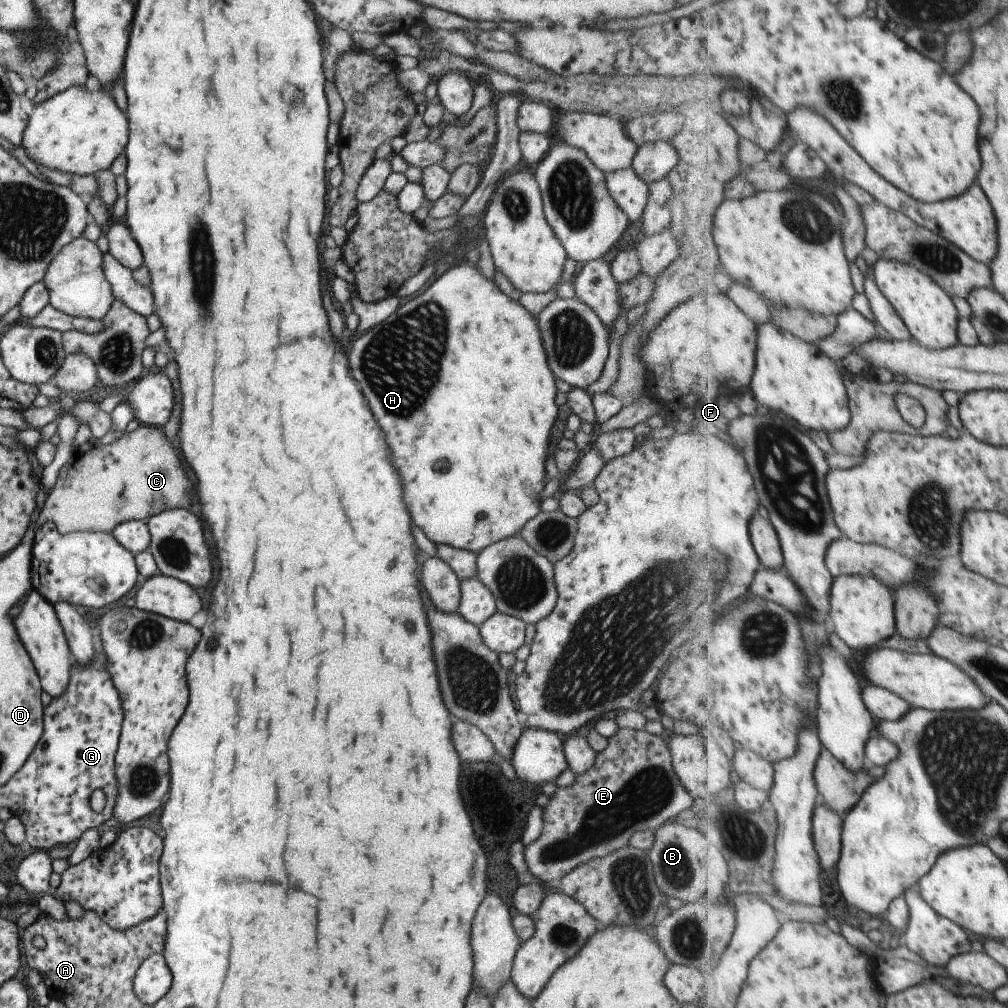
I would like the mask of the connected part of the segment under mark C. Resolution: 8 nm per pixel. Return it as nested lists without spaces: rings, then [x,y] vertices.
[[[139,425],[131,432],[124,432],[121,438],[109,444],[91,438],[73,447],[70,459],[59,468],[55,484],[47,493],[34,528],[39,528],[45,522],[53,522],[59,534],[79,531],[110,533],[121,522],[145,521],[165,510],[188,509],[191,487],[191,482],[183,472],[177,454],[161,427]]]

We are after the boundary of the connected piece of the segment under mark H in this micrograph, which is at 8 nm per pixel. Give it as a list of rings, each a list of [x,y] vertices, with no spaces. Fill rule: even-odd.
[[[462,262],[451,266],[443,274],[433,280],[433,283],[423,291],[423,294],[411,298],[402,306],[399,306],[393,314],[389,314],[385,320],[366,330],[349,348],[349,370],[355,382],[359,384],[369,410],[373,412],[373,418],[377,420],[379,428],[383,430],[387,444],[391,446],[395,454],[395,464],[399,466],[399,474],[403,474],[403,492],[407,510],[419,526],[419,530],[425,534],[427,540],[435,544],[447,544],[459,550],[479,553],[503,538],[511,538],[519,534],[523,524],[531,520],[539,511],[539,492],[545,484],[545,461],[547,460],[547,448],[549,448],[549,432],[553,428],[553,422],[557,418],[557,404],[555,404],[555,379],[551,372],[547,372],[545,366],[545,352],[539,342],[539,328],[537,318],[529,314],[517,300],[513,300],[503,294],[493,280],[483,278],[474,265]]]

